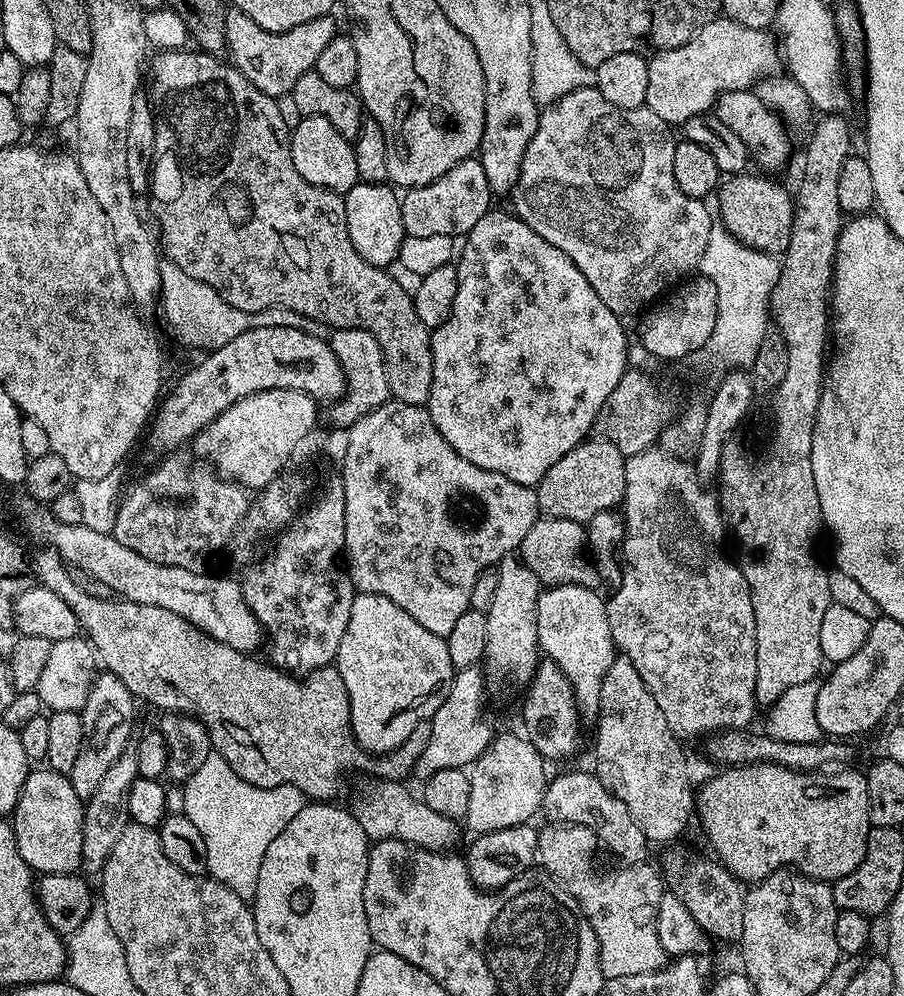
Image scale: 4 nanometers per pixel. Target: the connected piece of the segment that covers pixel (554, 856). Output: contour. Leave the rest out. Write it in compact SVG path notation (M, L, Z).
M555 822L545 823L545 828L542 827L537 831L536 837L538 838L538 846L536 847L536 859L539 867L547 872L549 876L553 876L561 888L565 892L569 892L578 903L580 903L580 913L586 917L590 922L590 926L594 930L594 934L598 938L598 950L600 951L600 965L602 966L602 974L608 980L614 978L622 978L623 976L633 976L634 974L642 974L643 972L657 972L662 967L669 963L670 957L664 953L662 942L658 942L658 926L656 925L656 907L662 897L666 895L666 885L662 879L661 873L655 867L651 868L651 863L645 862L642 864L629 864L627 866L619 866L613 872L600 872L596 873L592 869L592 855L595 854L596 848L598 849L598 841L596 835L591 832L586 826L578 826L577 824L558 824Z

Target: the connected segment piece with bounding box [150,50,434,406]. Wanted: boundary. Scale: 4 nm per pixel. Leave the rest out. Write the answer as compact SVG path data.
M164 50L159 53L160 56L156 60L156 64L160 68L164 68L160 72L160 76L164 80L168 80L168 93L164 96L164 113L159 113L156 122L156 158L152 161L152 183L150 185L150 203L152 213L156 215L156 221L160 227L158 244L162 249L163 255L169 261L178 266L182 266L182 270L186 270L186 274L190 274L190 278L198 278L198 282L206 282L206 286L210 286L218 295L226 301L230 306L234 306L238 310L246 310L247 312L261 312L267 308L285 308L286 310L294 310L298 314L302 314L306 318L318 321L321 326L327 326L329 329L337 328L357 328L358 330L366 330L370 334L374 334L374 338L378 342L378 346L384 351L384 365L386 366L386 382L388 383L388 391L391 399L398 402L406 402L407 404L427 405L430 398L430 382L434 378L434 362L432 361L432 338L430 329L424 325L422 318L418 318L418 310L414 310L414 302L412 301L412 292L409 289L404 289L394 277L391 276L391 271L383 268L375 268L370 262L366 262L362 258L362 254L358 254L358 250L354 250L354 242L350 242L350 230L346 230L346 206L344 205L344 197L339 192L331 192L325 188L314 186L310 182L306 182L306 178L302 178L302 174L298 174L298 170L294 170L294 162L292 161L292 137L290 129L286 126L286 122L282 122L282 114L278 110L276 100L273 97L267 96L262 90L258 90L258 86L254 86L246 77L237 70L231 63L223 64L220 58L215 55L202 52L199 50Z

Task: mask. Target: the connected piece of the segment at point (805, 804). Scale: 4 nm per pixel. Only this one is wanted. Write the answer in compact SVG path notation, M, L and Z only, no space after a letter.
M757 762L755 764L741 764L739 766L728 766L717 776L712 776L700 788L700 793L694 796L694 812L698 817L700 815L700 824L704 827L704 832L708 835L708 844L717 852L719 863L723 864L737 880L741 882L759 882L765 880L771 872L779 872L785 866L795 870L803 875L812 877L813 880L822 880L825 882L835 882L841 880L846 874L858 870L858 862L866 858L866 842L868 841L868 832L871 830L872 819L870 818L870 806L868 805L868 778L863 771L851 772L848 766L841 772L832 772L836 770L821 770L819 772L795 772L786 766L777 764L765 764Z

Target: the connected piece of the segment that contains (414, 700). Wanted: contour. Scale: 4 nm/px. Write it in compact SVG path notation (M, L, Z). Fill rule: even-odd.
M369 592L353 595L350 622L346 622L346 634L342 634L342 646L338 646L334 667L342 674L342 682L346 682L352 734L368 754L395 753L408 741L410 734L414 734L414 726L418 726L420 720L431 721L438 706L447 698L454 675L445 637L430 634L426 626L414 622L414 618L410 618L402 606L390 602L390 598Z

